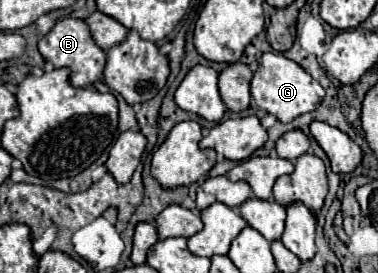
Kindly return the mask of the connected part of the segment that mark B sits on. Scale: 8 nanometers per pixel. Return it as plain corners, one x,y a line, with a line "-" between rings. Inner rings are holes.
76,18
58,20
56,26
46,36
40,38
38,50
44,56
44,60
54,64
54,68
64,68
64,66
70,68
70,84
76,86
76,88
90,86
90,84
94,84
96,80
102,78
106,54
94,44
90,30
88,30
84,20
76,20

